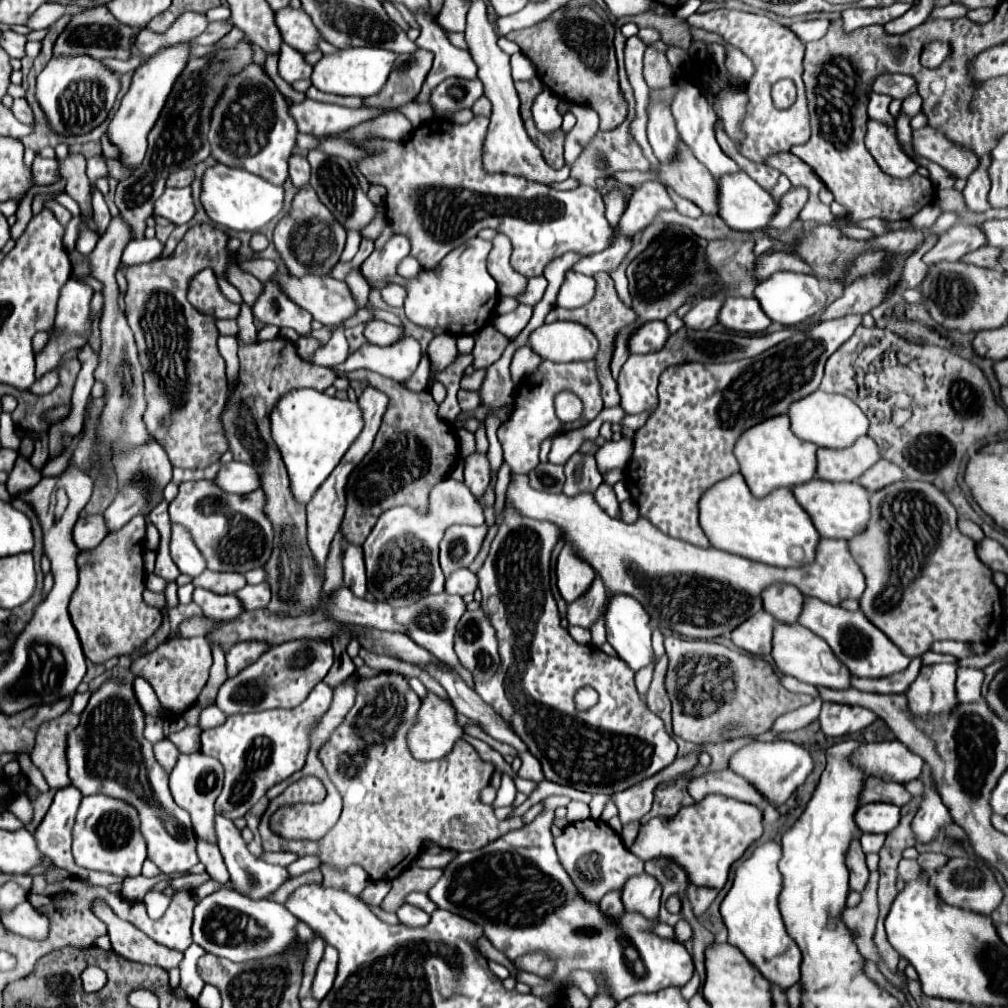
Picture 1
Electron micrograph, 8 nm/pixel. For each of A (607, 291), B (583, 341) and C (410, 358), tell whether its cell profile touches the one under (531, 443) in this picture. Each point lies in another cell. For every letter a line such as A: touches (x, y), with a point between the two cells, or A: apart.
A: touches (598, 383)
B: touches (567, 361)
C: apart

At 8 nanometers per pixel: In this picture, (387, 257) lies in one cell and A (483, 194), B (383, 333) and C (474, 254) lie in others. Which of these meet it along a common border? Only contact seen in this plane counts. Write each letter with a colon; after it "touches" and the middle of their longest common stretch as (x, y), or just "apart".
A: touches (407, 240)
B: apart
C: touches (388, 276)

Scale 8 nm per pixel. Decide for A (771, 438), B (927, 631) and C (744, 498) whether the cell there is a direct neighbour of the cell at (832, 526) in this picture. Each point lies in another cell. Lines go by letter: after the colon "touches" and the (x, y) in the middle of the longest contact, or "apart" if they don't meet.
A: touches (803, 483)
B: touches (867, 519)
C: touches (805, 511)

